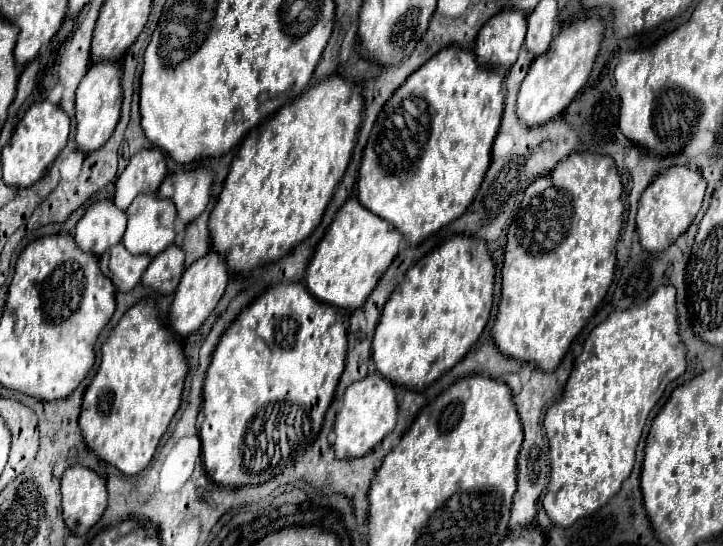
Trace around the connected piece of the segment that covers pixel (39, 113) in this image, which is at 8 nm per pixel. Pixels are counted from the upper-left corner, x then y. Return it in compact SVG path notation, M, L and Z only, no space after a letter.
M43 100L33 104L23 120L17 124L9 144L3 148L1 164L3 164L3 180L11 188L27 188L33 186L49 168L49 164L59 156L69 138L69 116L55 104Z

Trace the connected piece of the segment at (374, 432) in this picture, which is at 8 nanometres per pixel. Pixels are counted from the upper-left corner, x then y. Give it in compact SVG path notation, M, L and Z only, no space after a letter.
M371 374L365 380L353 382L343 396L343 408L335 418L335 454L337 458L359 458L373 450L393 428L397 418L395 386L381 374Z

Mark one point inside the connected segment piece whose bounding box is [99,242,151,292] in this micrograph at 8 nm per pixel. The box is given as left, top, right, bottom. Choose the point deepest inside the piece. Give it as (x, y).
(123, 269)

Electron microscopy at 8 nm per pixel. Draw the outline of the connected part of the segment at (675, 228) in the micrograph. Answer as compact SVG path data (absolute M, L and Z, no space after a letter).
M671 166L663 174L659 174L641 194L639 200L639 240L641 246L649 252L663 252L667 246L671 246L693 222L697 216L703 196L705 196L705 178L689 166Z

